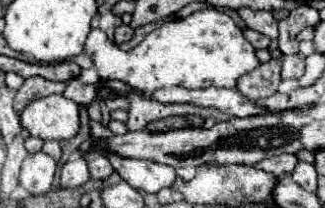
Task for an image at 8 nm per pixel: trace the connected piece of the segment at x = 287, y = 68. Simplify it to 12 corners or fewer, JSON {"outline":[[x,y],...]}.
{"outline":[[302,54],[272,56],[282,60],[282,78],[300,78],[304,74]]}

